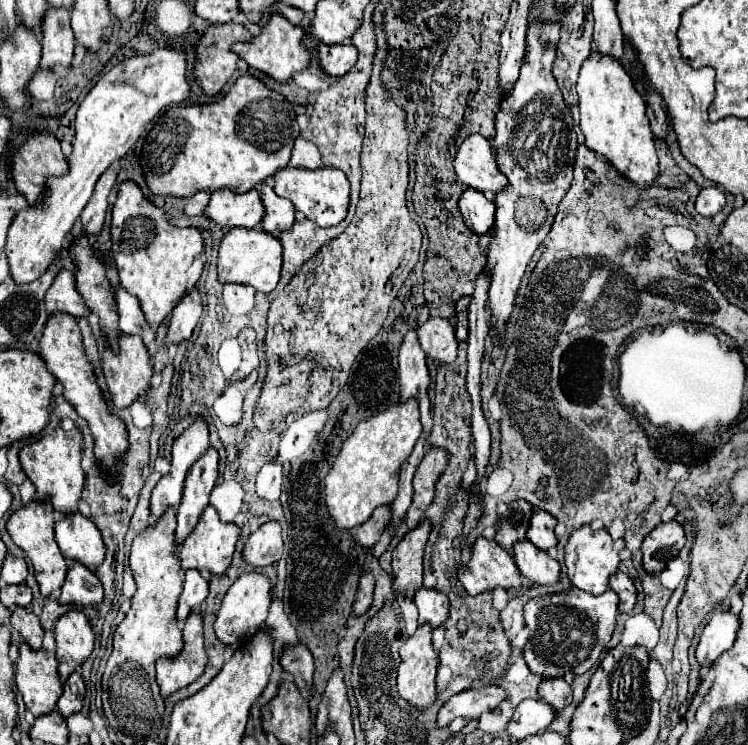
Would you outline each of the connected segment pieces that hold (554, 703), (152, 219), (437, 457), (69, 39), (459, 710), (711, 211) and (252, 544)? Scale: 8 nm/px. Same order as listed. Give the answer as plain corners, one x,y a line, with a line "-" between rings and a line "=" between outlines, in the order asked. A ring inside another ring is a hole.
544,679
538,687
538,695
556,711
572,703
572,689
564,679
=
124,181
112,207
112,255
120,285
126,291
136,293
150,327
162,325
172,313
164,345
188,341
202,315
202,297
198,289
194,289
206,263
202,233
194,227
180,229
170,225
164,211
154,207
134,181
=
428,447
416,475
414,475
414,497
412,497
412,505
406,513
406,525
408,529
414,529
422,517
424,511
428,509
428,505
432,503
434,497
434,485
438,481
438,475
444,471
446,467
446,451
444,449
436,449
436,447
=
48,7
42,15
42,67
70,67
74,55
74,33
66,7
=
480,685
468,691
462,691
454,695
448,703
444,703
444,707
438,713
438,725
446,727
456,717
478,719
482,713
494,711
506,697
508,697
506,691
498,685
=
706,187
698,193
698,199
696,199
696,211
702,215
702,217
712,217
716,215
718,211
722,211
726,205
726,197
724,197
724,191
718,189
718,187
=
276,521
260,525
242,549
244,563
252,567
274,565
282,557
282,527

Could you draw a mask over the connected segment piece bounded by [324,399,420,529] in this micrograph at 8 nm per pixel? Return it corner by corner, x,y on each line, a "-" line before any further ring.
408,399
408,403
392,405
386,411
358,423
354,433
344,441
340,453
336,455
336,459
332,463
328,477
326,477
324,507
336,529
354,529
354,527
362,525
366,519
370,519
370,515
376,507
386,505
396,497
396,479
400,473
400,463
404,463
404,459
408,459
418,437
420,437
420,411
418,411
416,403
412,403
410,399

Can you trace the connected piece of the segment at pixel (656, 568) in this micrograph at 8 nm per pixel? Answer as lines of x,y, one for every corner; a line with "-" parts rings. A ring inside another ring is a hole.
678,521
660,523
652,529
642,543
642,567
648,575
658,575
664,571
666,563
678,557
680,549
686,543
684,527

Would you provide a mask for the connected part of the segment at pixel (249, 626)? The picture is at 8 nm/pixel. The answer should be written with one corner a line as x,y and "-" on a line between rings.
246,573
234,581
234,585
228,589
228,593
222,599
222,607
214,621
214,633
220,639
220,643
238,645
256,635
256,631
260,629
260,625
268,615
268,607
272,601
270,589
272,589
270,579
266,579
260,573

